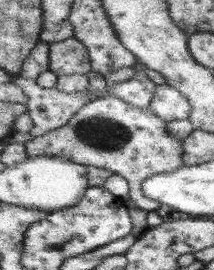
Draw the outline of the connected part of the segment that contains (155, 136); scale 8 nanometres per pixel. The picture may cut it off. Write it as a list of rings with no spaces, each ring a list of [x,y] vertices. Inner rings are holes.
[[[104,95],[92,100],[66,126],[40,137],[25,139],[24,144],[30,158],[58,156],[84,166],[109,170],[126,178],[129,195],[140,209],[148,212],[156,212],[161,208],[161,203],[145,194],[143,184],[146,180],[154,175],[177,171],[185,165],[182,140],[176,139],[168,131],[166,122],[149,108],[134,107],[116,95]]]

